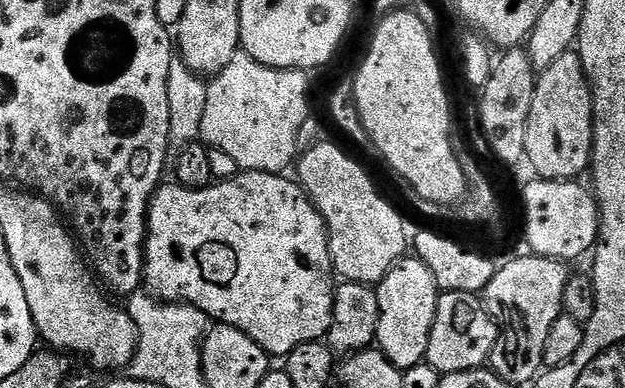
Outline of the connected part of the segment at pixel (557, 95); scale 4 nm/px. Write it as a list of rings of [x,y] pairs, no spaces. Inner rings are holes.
[[[570,52],[559,56],[559,60],[555,60],[555,64],[551,64],[551,68],[540,71],[537,79],[537,87],[535,88],[535,96],[531,100],[531,112],[527,116],[527,124],[525,125],[525,158],[527,162],[537,169],[536,173],[543,178],[559,178],[562,180],[573,180],[590,169],[593,161],[593,105],[591,104],[591,92],[589,91],[589,81],[585,78],[583,72],[583,64],[580,56],[575,52]]]

